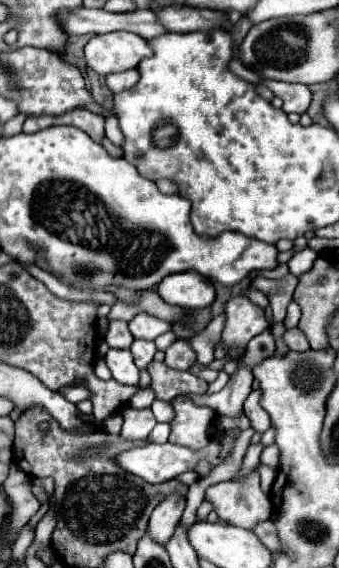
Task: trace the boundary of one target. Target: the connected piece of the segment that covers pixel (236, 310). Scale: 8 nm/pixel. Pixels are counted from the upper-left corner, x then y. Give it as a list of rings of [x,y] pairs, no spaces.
[[[233,296],[225,306],[225,316],[223,342],[227,346],[235,346],[237,350],[243,350],[253,336],[269,328],[265,312],[251,304],[245,296]]]

